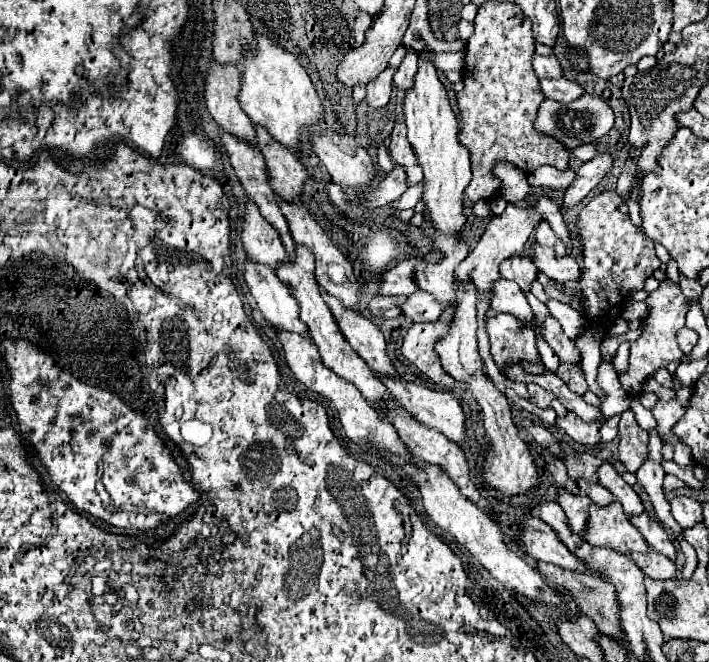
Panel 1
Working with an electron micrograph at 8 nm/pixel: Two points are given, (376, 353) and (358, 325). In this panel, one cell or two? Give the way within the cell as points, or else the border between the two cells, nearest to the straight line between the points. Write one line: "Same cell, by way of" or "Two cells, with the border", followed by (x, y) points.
Same cell, by way of (375, 345)

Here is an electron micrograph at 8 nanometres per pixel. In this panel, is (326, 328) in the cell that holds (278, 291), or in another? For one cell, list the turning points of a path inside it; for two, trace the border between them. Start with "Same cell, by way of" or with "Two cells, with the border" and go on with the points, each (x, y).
Two cells, with the border (274, 269), (274, 274), (288, 286), (291, 297), (296, 299), (300, 318), (307, 326), (309, 337)

